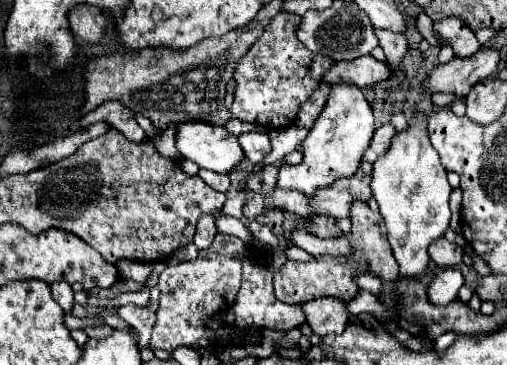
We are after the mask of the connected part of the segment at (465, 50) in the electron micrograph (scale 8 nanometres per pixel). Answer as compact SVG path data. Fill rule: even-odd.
M456 18L436 22L434 30L436 34L442 36L444 42L448 42L448 46L452 46L454 54L460 58L474 56L478 50L482 50L482 44L476 40L474 32L464 22L458 22Z

